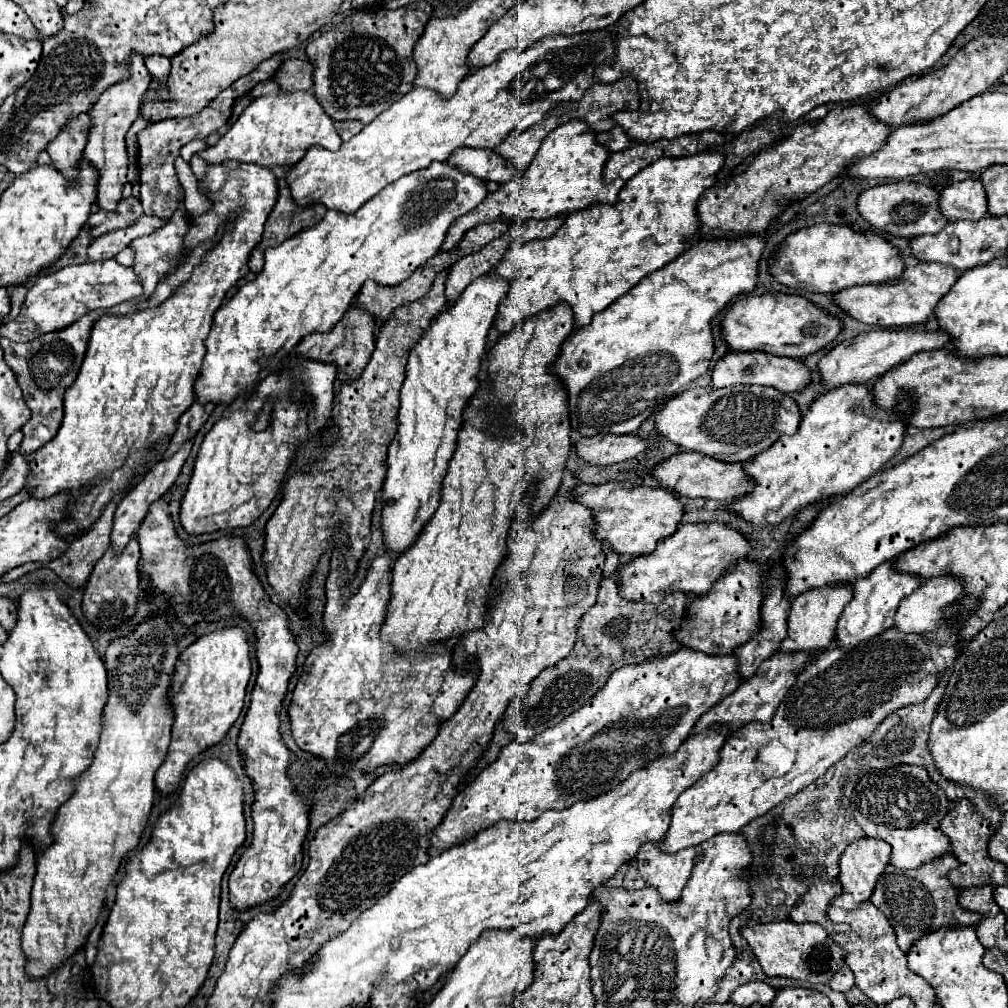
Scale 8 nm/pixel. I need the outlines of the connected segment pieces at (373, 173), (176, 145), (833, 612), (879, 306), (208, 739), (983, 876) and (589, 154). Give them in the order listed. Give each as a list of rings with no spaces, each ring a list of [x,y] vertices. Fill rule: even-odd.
[[[611,28],[597,32],[583,32],[577,36],[545,36],[537,44],[533,44],[525,52],[507,50],[501,58],[481,70],[475,70],[467,78],[459,82],[459,88],[453,98],[443,100],[439,94],[429,90],[411,90],[399,102],[395,102],[387,112],[377,116],[371,124],[367,124],[357,136],[349,142],[343,142],[337,152],[329,152],[319,146],[311,146],[307,154],[289,168],[285,174],[287,186],[291,190],[291,198],[299,208],[307,208],[311,204],[323,204],[329,210],[353,214],[367,200],[371,200],[385,186],[395,182],[397,178],[427,168],[427,164],[439,160],[445,162],[455,148],[495,148],[503,142],[503,136],[509,136],[511,130],[521,122],[525,114],[531,112],[531,124],[541,122],[543,116],[555,108],[559,102],[579,100],[583,92],[593,86],[595,66],[613,56],[613,36]]]
[[[275,54],[271,58],[267,58],[265,62],[261,62],[251,74],[239,78],[231,88],[223,90],[207,108],[203,108],[199,112],[199,116],[187,116],[187,118],[171,118],[171,120],[161,120],[161,122],[155,122],[155,124],[147,124],[145,130],[139,132],[137,136],[137,144],[139,144],[139,160],[137,160],[137,168],[139,168],[139,182],[141,182],[141,204],[143,204],[143,210],[147,216],[157,216],[157,218],[163,218],[163,220],[169,220],[179,202],[183,200],[185,196],[185,190],[181,188],[179,180],[177,180],[177,172],[175,172],[175,158],[179,156],[179,150],[195,140],[195,138],[207,138],[209,134],[217,132],[223,124],[227,124],[229,116],[231,116],[231,106],[233,102],[245,94],[245,88],[247,92],[253,90],[255,84],[259,82],[265,82],[265,80],[271,80],[275,70],[279,68],[283,56],[281,54]]]
[[[833,584],[833,586],[823,586],[823,588],[811,588],[799,596],[793,598],[791,610],[789,610],[789,636],[783,640],[781,650],[807,650],[817,654],[817,650],[829,648],[833,638],[835,638],[835,628],[837,620],[843,612],[843,608],[851,602],[853,598],[853,588],[851,584]]]
[[[919,262],[917,266],[909,268],[907,276],[893,282],[893,284],[867,284],[867,286],[853,286],[835,294],[835,304],[847,310],[853,318],[869,326],[917,326],[925,324],[929,318],[935,316],[935,308],[939,300],[951,290],[957,282],[959,272],[955,268],[943,266],[939,262]]]
[[[223,628],[201,636],[195,644],[179,654],[169,684],[169,704],[173,708],[171,744],[165,762],[155,774],[155,788],[169,796],[177,790],[187,764],[199,752],[219,744],[233,722],[239,718],[245,700],[245,688],[251,678],[249,644],[243,628]]]
[[[959,800],[957,804],[953,802],[953,806],[947,812],[947,816],[941,820],[941,830],[949,838],[951,852],[959,860],[959,868],[951,870],[951,884],[957,890],[967,890],[971,886],[981,886],[985,882],[993,884],[993,886],[1007,884],[1005,866],[1001,862],[993,860],[989,856],[989,852],[987,852],[987,842],[995,834],[995,826],[973,808],[971,800]]]
[[[571,120],[571,124],[561,124],[553,132],[549,132],[537,150],[533,162],[517,174],[511,182],[499,186],[497,192],[489,194],[477,208],[459,216],[455,224],[451,224],[443,250],[455,248],[467,230],[483,224],[495,222],[505,216],[509,222],[525,222],[525,220],[547,220],[563,214],[587,210],[593,204],[615,204],[617,194],[623,188],[623,180],[615,180],[611,184],[603,182],[603,168],[609,158],[609,152],[603,144],[595,140],[595,132],[587,132],[587,124],[579,124],[579,120]]]

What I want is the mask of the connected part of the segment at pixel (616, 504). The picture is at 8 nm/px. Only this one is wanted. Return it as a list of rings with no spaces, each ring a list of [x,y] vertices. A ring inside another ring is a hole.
[[[609,482],[609,484],[593,486],[585,494],[577,496],[577,500],[593,508],[597,538],[603,544],[611,546],[611,550],[631,556],[651,554],[659,540],[675,534],[685,514],[685,504],[677,500],[669,490],[633,486],[629,482]]]

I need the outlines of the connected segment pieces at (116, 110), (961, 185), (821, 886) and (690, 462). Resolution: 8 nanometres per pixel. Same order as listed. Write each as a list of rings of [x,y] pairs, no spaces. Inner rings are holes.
[[[133,56],[131,60],[131,78],[123,84],[115,84],[103,92],[103,96],[97,100],[95,108],[91,108],[91,128],[89,128],[89,140],[85,146],[87,162],[97,170],[97,204],[103,210],[115,210],[121,200],[121,190],[127,182],[127,150],[125,150],[125,134],[131,128],[131,124],[139,116],[139,104],[149,88],[149,72],[143,64],[141,56]]]
[[[973,178],[955,182],[941,192],[939,206],[947,220],[979,220],[987,214],[985,188]]]
[[[837,880],[831,882],[819,882],[815,886],[811,886],[803,898],[799,900],[799,904],[795,904],[795,908],[791,910],[791,920],[793,922],[815,922],[821,924],[829,934],[835,932],[847,932],[847,924],[835,924],[827,918],[827,906],[831,904],[831,900],[835,896],[841,894],[841,884]]]
[[[681,452],[675,454],[661,464],[655,466],[653,476],[659,480],[661,486],[675,490],[679,496],[685,498],[713,498],[713,500],[725,500],[733,502],[743,498],[747,492],[755,488],[755,482],[743,472],[741,462],[719,462],[711,456],[703,456],[699,452]]]

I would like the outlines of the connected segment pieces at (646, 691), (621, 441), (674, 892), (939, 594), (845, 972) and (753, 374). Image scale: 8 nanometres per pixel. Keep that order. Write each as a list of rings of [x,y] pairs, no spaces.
[[[683,646],[681,650],[667,656],[647,658],[641,664],[627,664],[625,668],[615,670],[607,684],[583,708],[563,718],[553,728],[547,728],[547,732],[531,738],[529,742],[507,744],[499,752],[497,760],[481,770],[481,774],[469,782],[461,794],[457,794],[445,820],[431,832],[431,846],[441,850],[451,848],[477,834],[479,830],[489,828],[497,820],[531,822],[545,810],[565,810],[577,800],[587,800],[611,790],[621,780],[625,780],[631,770],[639,770],[661,754],[675,752],[679,744],[691,734],[697,720],[719,700],[735,692],[741,684],[735,658],[735,654],[709,656],[705,652]]]
[[[605,434],[593,438],[581,438],[577,442],[577,454],[595,466],[609,466],[615,462],[623,462],[635,458],[647,448],[647,442],[637,434]]]
[[[645,842],[637,852],[637,868],[647,884],[659,890],[663,900],[675,902],[691,876],[695,856],[697,848],[667,854],[661,850],[661,842]]]
[[[955,576],[927,578],[911,596],[907,596],[895,614],[895,624],[903,632],[931,632],[939,628],[943,608],[959,600],[963,580]]]
[[[843,966],[839,972],[835,972],[835,976],[829,980],[829,986],[837,992],[843,992],[843,994],[849,992],[853,988],[853,984],[855,984],[853,972],[847,966]]]
[[[727,352],[713,368],[713,386],[725,388],[733,384],[759,384],[759,386],[773,386],[783,394],[801,392],[811,384],[811,372],[803,360],[795,358],[779,358],[767,352]]]

